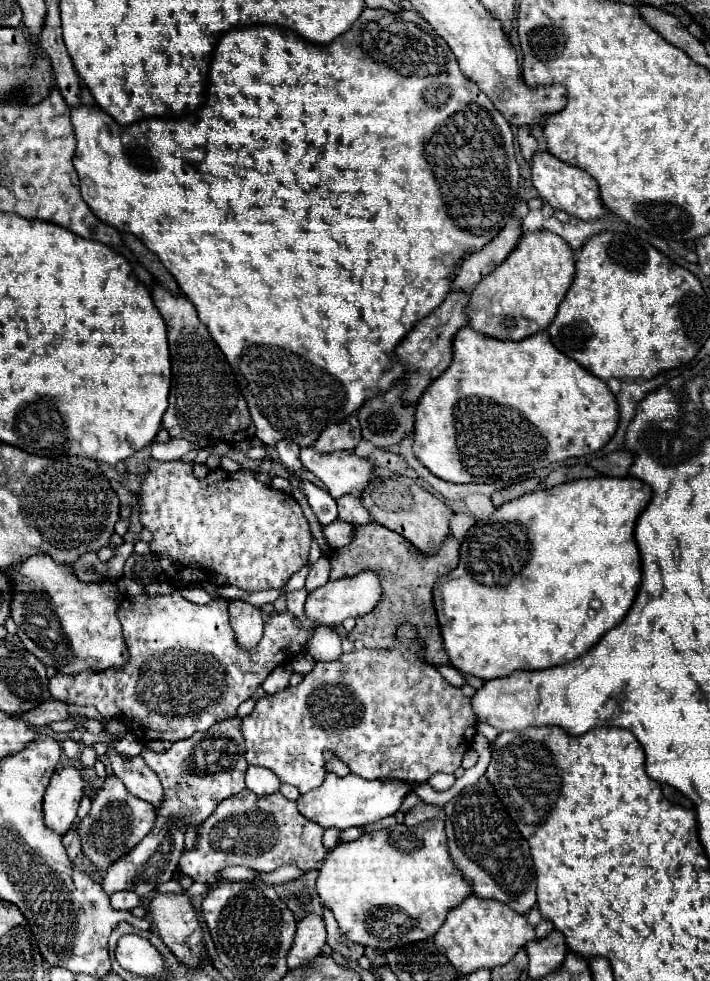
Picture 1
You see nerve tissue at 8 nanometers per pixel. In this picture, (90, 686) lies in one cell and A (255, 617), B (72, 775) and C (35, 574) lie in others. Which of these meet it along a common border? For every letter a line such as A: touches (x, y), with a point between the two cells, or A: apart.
A: touches (234, 634)
B: apart
C: touches (124, 647)

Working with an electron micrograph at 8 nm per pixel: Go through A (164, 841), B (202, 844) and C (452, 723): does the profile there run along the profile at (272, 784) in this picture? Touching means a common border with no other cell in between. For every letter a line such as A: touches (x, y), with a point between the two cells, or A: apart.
A: touches (244, 777)
B: touches (260, 794)
C: touches (269, 770)

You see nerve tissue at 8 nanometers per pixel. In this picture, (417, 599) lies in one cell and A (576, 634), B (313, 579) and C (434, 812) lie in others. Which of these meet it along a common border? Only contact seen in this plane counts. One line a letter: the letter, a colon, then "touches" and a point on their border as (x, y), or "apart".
A: touches (435, 609)
B: touches (330, 567)
C: apart

